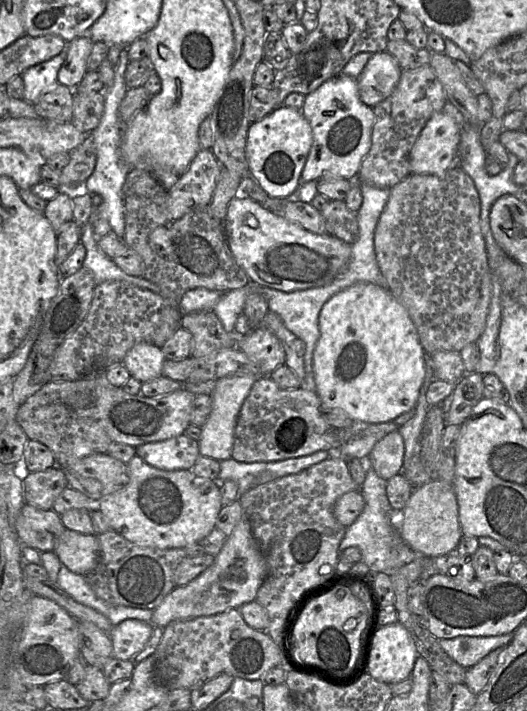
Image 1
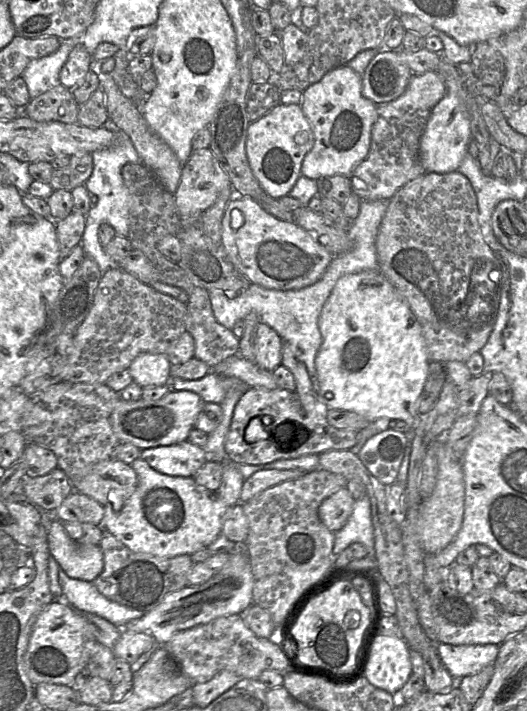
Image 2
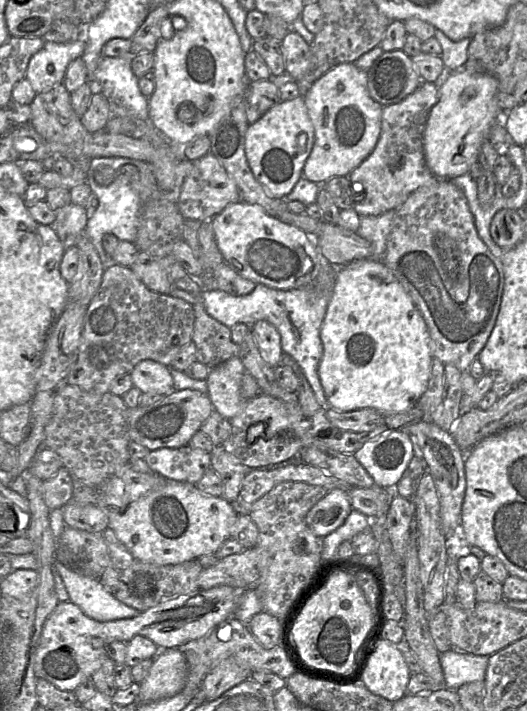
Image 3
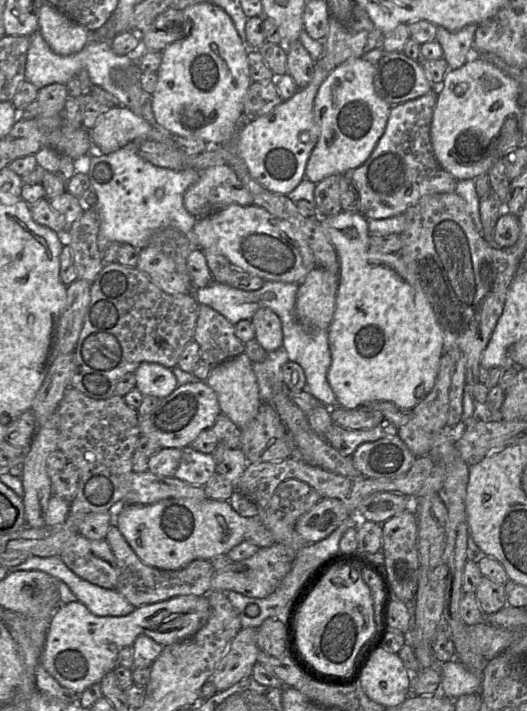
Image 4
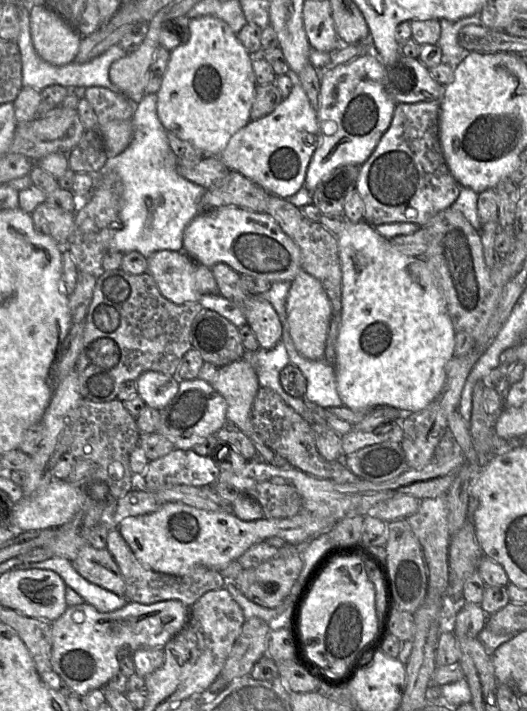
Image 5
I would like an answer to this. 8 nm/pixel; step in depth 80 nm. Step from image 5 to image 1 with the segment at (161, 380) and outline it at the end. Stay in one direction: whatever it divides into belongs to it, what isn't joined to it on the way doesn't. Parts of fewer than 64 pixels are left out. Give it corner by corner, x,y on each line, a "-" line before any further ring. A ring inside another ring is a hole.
140,342
127,352
122,363
130,376
144,383
162,376
165,359
161,348
150,343

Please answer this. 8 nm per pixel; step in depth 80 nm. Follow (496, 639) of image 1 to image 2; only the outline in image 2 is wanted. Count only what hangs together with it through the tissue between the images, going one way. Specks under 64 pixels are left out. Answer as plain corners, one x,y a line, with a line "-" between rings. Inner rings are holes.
437,643
438,655
450,675
456,680
481,672
494,663
500,645
451,645

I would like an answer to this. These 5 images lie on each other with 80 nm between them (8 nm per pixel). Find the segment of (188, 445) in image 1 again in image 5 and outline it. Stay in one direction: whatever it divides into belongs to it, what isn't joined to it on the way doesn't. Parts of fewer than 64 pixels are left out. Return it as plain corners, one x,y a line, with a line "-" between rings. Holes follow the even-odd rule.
174,448
165,456
150,461
142,473
132,473
134,487
137,490
156,490
167,485
212,486
219,476
220,470
212,454
199,455
192,448
188,450

